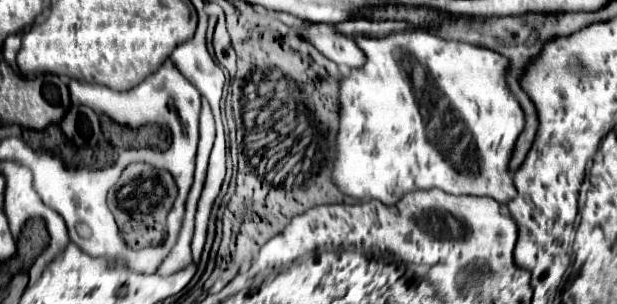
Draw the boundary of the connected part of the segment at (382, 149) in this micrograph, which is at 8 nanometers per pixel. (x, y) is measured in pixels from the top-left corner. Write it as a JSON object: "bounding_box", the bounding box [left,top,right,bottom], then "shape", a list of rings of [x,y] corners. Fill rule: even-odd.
{"bounding_box":[330,27,526,205],"shape":[[[412,27],[390,31],[384,37],[366,37],[364,33],[358,33],[354,41],[364,53],[366,63],[362,67],[350,69],[340,81],[340,125],[334,139],[334,159],[330,175],[332,185],[354,203],[378,199],[384,205],[394,205],[408,191],[440,189],[450,195],[492,197],[500,205],[506,205],[516,195],[514,177],[510,175],[510,161],[516,141],[526,125],[524,109],[506,83],[510,59],[502,57],[490,47],[468,41],[442,39],[438,35],[432,35],[428,29]],[[432,121],[444,121],[444,125],[434,131]]]}

